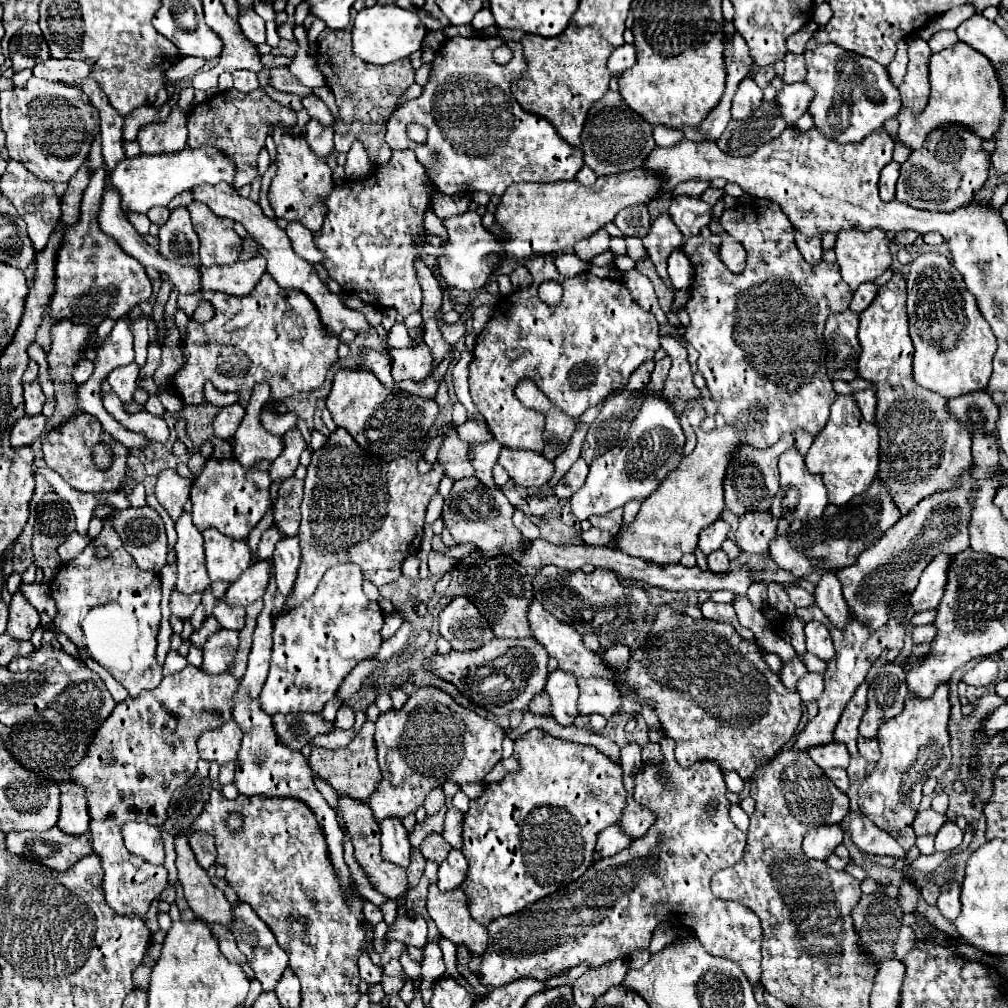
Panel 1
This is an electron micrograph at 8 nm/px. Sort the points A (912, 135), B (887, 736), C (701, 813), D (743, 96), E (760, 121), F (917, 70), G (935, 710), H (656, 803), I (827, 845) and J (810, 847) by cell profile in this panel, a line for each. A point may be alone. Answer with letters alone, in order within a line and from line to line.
A
B G
C H
D
E
F
I J

